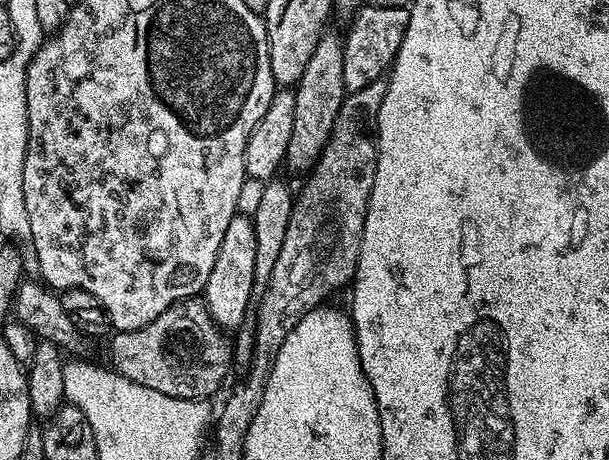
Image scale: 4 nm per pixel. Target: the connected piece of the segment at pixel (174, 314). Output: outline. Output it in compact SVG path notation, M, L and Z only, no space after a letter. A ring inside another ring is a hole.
M199 297L183 298L181 302L175 302L173 306L166 308L166 312L158 316L158 320L150 320L150 324L137 330L121 330L111 336L112 343L108 346L108 354L112 357L111 369L126 376L131 382L154 388L154 392L166 392L166 396L186 400L211 399L211 394L219 392L228 369L233 369L234 366L234 346L229 335L217 326L210 316L208 305Z

